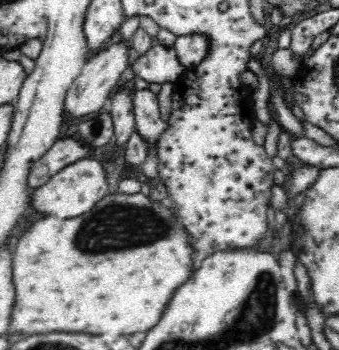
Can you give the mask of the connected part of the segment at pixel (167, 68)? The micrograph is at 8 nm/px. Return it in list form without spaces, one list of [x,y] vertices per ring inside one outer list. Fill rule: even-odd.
[[[159,45],[133,60],[129,68],[135,78],[158,85],[163,82],[175,83],[187,70],[179,63],[174,48],[169,50]]]

